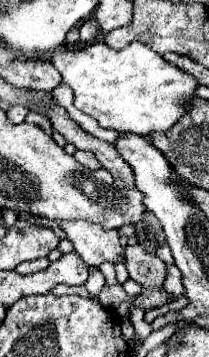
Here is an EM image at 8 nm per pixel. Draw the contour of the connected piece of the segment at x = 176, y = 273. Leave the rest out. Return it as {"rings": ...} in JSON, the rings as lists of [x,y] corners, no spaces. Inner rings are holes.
{"rings":[[[176,264],[168,266],[164,288],[168,288],[168,292],[172,292],[172,296],[176,296],[176,298],[180,296],[180,270],[176,268]]]}

